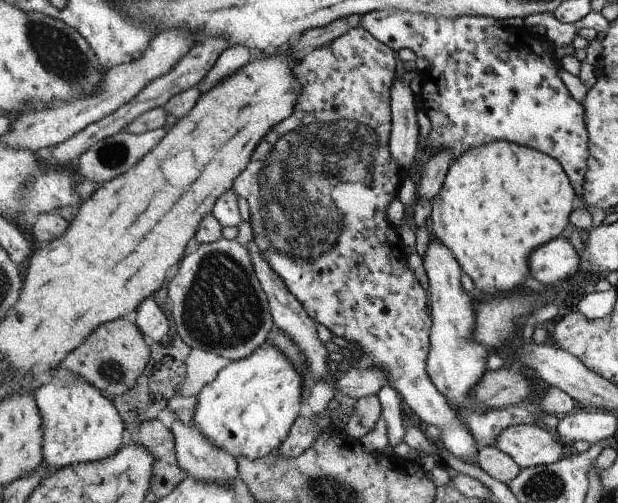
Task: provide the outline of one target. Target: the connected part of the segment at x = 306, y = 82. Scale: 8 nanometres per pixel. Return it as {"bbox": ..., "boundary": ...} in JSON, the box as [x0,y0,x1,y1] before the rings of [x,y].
{"bbox":[232,27,477,464],"boundary":[[[355,27],[343,36],[336,38],[331,44],[313,49],[307,52],[303,58],[297,60],[295,74],[301,82],[298,100],[295,101],[294,113],[289,118],[282,120],[274,126],[261,144],[254,150],[253,160],[247,165],[246,170],[235,180],[232,190],[247,200],[251,220],[249,221],[254,234],[254,240],[259,245],[272,269],[283,280],[285,286],[295,295],[295,298],[306,308],[306,311],[315,322],[320,322],[328,328],[333,335],[341,336],[350,343],[357,344],[366,356],[371,358],[373,366],[381,369],[388,378],[390,386],[398,392],[400,399],[415,412],[421,426],[437,426],[441,428],[439,441],[453,454],[463,461],[476,464],[477,446],[474,436],[463,424],[446,396],[434,385],[431,374],[428,373],[429,332],[431,330],[431,316],[427,310],[427,294],[417,282],[415,274],[407,268],[407,256],[401,252],[403,242],[397,234],[397,230],[385,220],[387,218],[387,206],[398,198],[404,171],[396,163],[390,153],[390,137],[393,126],[393,114],[391,108],[390,86],[393,85],[395,76],[395,53],[386,43],[379,42],[374,35],[369,34],[363,27]]]}

